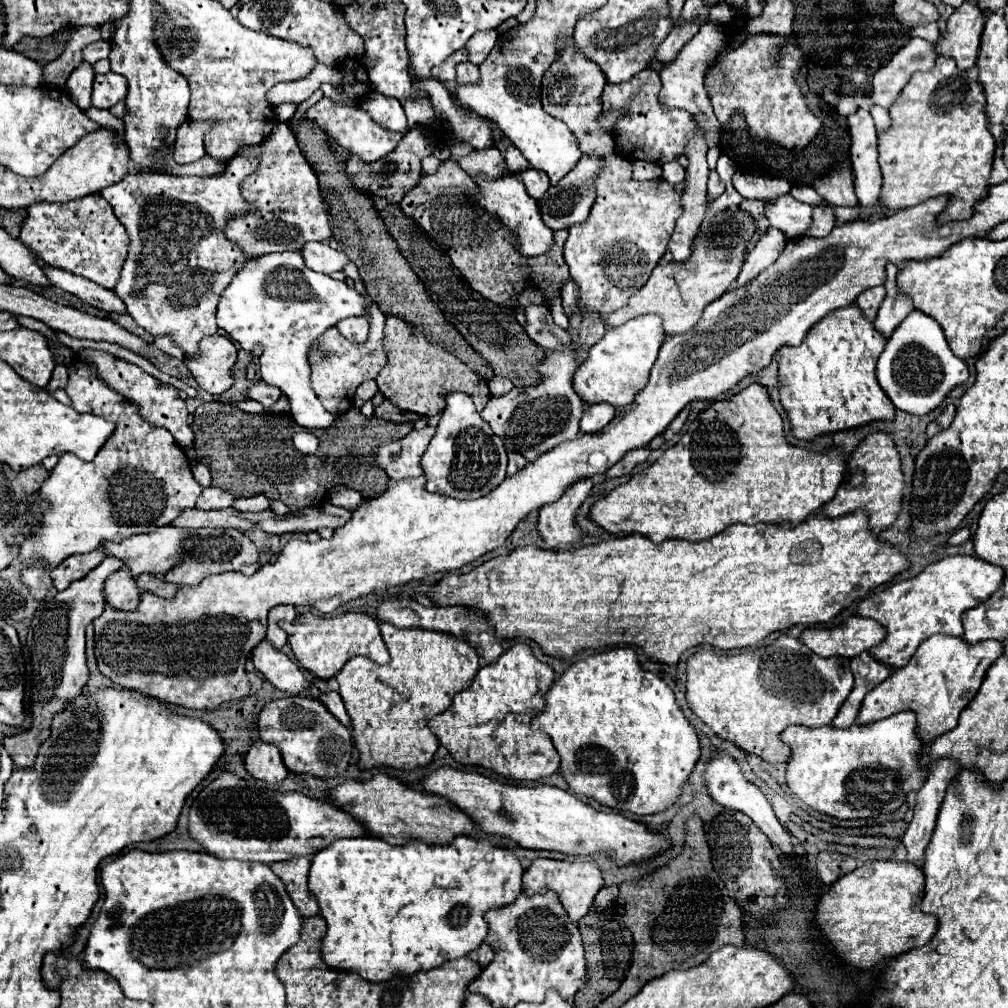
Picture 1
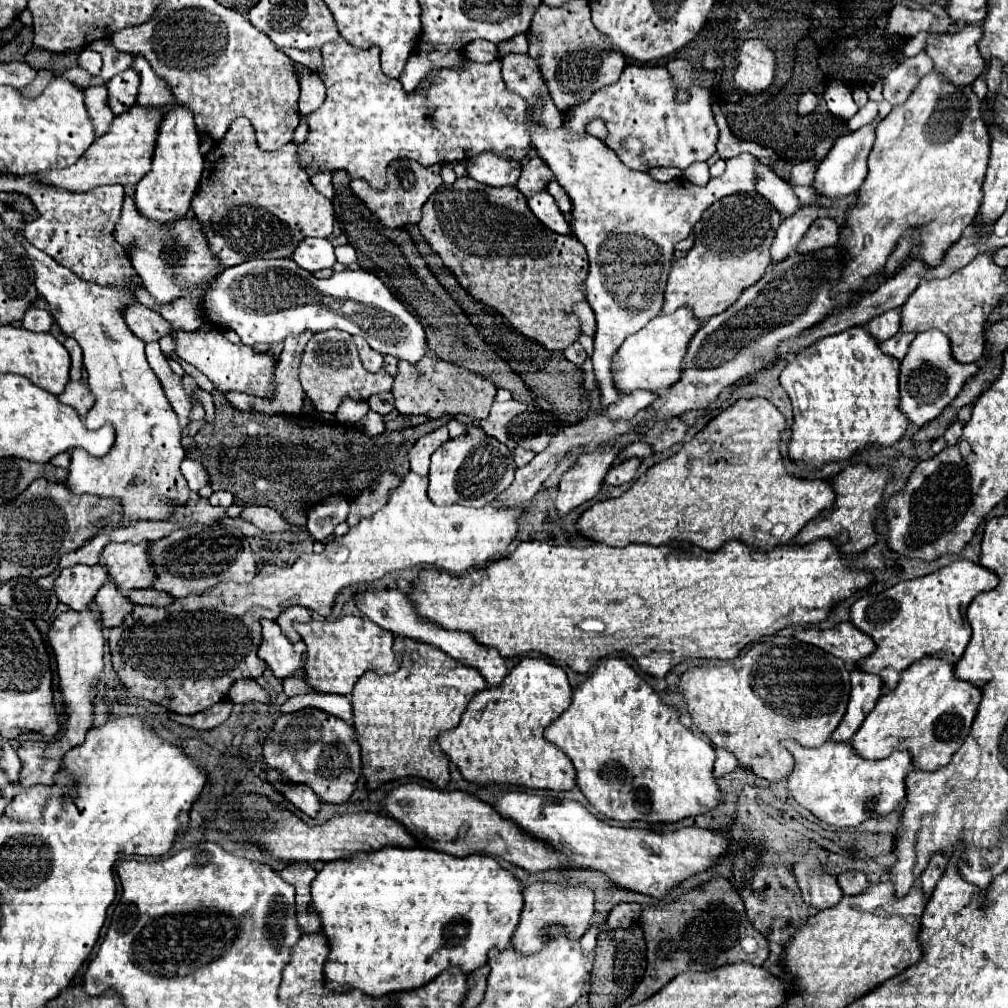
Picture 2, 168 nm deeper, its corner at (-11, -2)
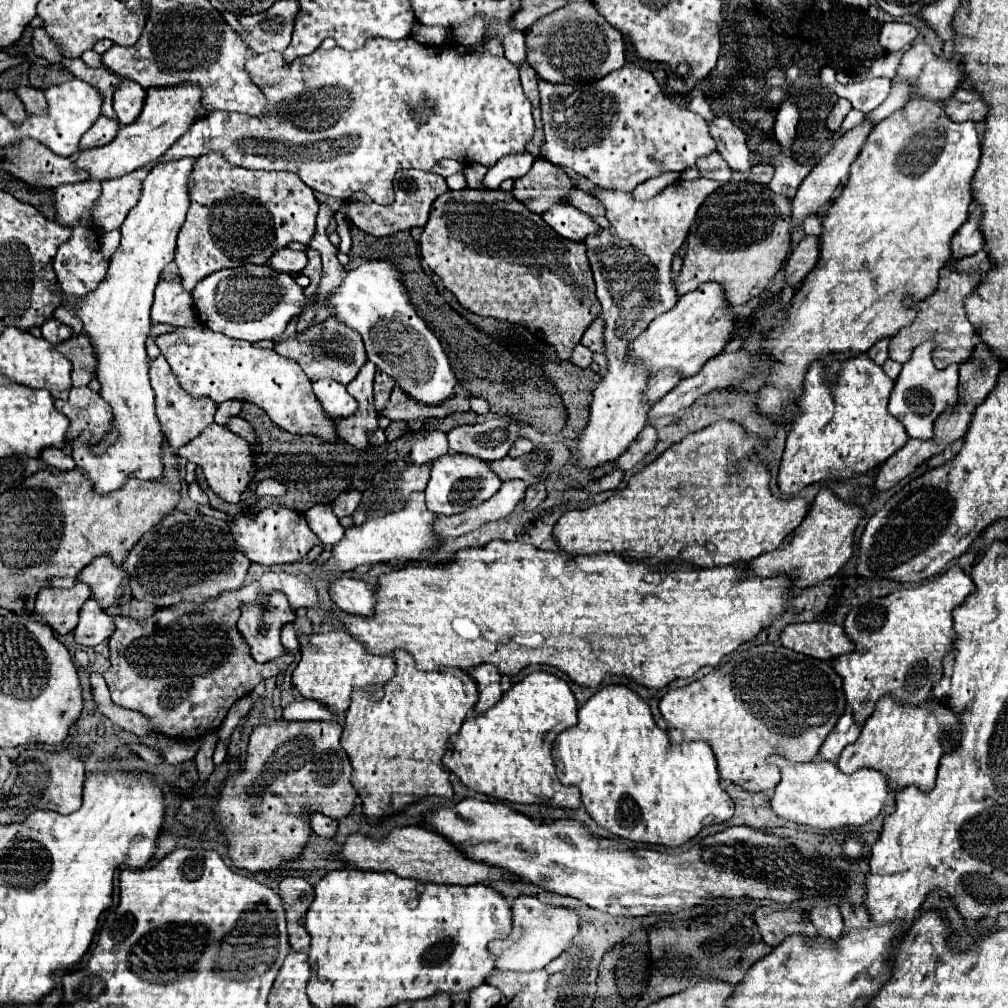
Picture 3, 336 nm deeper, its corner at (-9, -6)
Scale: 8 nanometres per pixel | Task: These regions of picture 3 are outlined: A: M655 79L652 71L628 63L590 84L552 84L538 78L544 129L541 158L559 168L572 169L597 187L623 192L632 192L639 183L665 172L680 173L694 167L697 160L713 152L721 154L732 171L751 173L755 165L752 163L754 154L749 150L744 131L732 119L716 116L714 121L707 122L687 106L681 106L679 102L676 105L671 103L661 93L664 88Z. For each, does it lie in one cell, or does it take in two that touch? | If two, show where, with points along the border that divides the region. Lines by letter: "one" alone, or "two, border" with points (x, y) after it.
A: two, border (709, 122), (708, 131), (716, 143), (715, 148), (717, 151)

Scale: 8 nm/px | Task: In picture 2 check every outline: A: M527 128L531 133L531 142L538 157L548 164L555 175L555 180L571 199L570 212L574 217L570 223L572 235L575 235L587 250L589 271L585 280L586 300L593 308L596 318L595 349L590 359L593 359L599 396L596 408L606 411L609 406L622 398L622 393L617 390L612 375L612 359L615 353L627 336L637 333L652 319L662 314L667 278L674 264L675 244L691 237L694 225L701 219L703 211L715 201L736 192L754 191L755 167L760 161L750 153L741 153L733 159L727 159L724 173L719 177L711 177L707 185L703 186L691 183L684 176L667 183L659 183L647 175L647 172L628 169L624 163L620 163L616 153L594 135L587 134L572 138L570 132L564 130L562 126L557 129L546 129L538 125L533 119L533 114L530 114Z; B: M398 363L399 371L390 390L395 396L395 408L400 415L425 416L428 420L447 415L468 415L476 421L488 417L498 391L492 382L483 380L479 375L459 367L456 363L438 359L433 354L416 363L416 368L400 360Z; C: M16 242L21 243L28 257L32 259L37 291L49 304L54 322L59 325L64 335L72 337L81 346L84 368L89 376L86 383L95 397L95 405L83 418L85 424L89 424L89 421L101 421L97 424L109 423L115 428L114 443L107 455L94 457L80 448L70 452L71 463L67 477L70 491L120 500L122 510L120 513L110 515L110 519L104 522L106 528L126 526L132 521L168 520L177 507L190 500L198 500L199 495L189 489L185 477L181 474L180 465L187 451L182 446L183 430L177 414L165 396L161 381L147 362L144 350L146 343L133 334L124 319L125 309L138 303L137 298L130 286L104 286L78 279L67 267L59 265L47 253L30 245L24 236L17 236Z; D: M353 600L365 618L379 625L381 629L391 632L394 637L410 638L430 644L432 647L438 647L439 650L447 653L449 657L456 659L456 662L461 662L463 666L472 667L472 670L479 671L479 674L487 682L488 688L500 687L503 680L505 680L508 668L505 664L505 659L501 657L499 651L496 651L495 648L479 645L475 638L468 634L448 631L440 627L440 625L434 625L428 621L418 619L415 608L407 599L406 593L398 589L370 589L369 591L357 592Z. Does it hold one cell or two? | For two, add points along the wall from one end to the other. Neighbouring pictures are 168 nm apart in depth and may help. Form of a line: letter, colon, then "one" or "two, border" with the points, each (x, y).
A: one
B: one
C: one
D: one

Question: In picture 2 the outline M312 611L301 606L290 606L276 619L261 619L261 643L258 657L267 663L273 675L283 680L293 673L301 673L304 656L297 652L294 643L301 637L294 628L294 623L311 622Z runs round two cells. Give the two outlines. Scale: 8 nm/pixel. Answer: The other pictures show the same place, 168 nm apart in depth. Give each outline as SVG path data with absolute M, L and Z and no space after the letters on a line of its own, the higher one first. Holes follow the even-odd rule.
M290 606L287 607L285 611L282 611L275 620L282 633L285 634L294 644L302 640L299 633L297 633L297 630L294 628L294 623L304 624L311 622L311 615L312 611L307 608L301 606Z
M261 619L261 643L258 657L267 663L273 675L283 680L293 673L301 673L304 656L295 650L291 640L282 633L275 619Z

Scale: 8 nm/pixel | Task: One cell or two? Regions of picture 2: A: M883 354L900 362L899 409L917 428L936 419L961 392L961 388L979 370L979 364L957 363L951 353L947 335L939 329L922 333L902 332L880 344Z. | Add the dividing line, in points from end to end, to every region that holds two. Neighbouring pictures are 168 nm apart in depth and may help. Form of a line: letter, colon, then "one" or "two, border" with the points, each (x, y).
A: two, border (916, 334), (910, 342), (905, 356), (899, 361)

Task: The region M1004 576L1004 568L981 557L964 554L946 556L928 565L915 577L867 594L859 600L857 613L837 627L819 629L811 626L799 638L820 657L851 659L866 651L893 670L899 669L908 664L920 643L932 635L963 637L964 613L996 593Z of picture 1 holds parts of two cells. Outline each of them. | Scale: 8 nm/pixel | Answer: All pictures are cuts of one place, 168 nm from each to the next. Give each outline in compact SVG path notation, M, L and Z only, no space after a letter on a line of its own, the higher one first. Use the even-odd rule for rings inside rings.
M960 554L939 559L915 577L867 594L859 600L856 614L881 623L887 630L886 639L869 653L895 670L907 665L920 643L932 635L963 637L964 613L996 593L1002 586L1004 576L1004 568L978 556Z
M855 614L837 627L819 629L811 626L799 638L820 657L851 659L882 643L886 634L886 627L881 623Z

